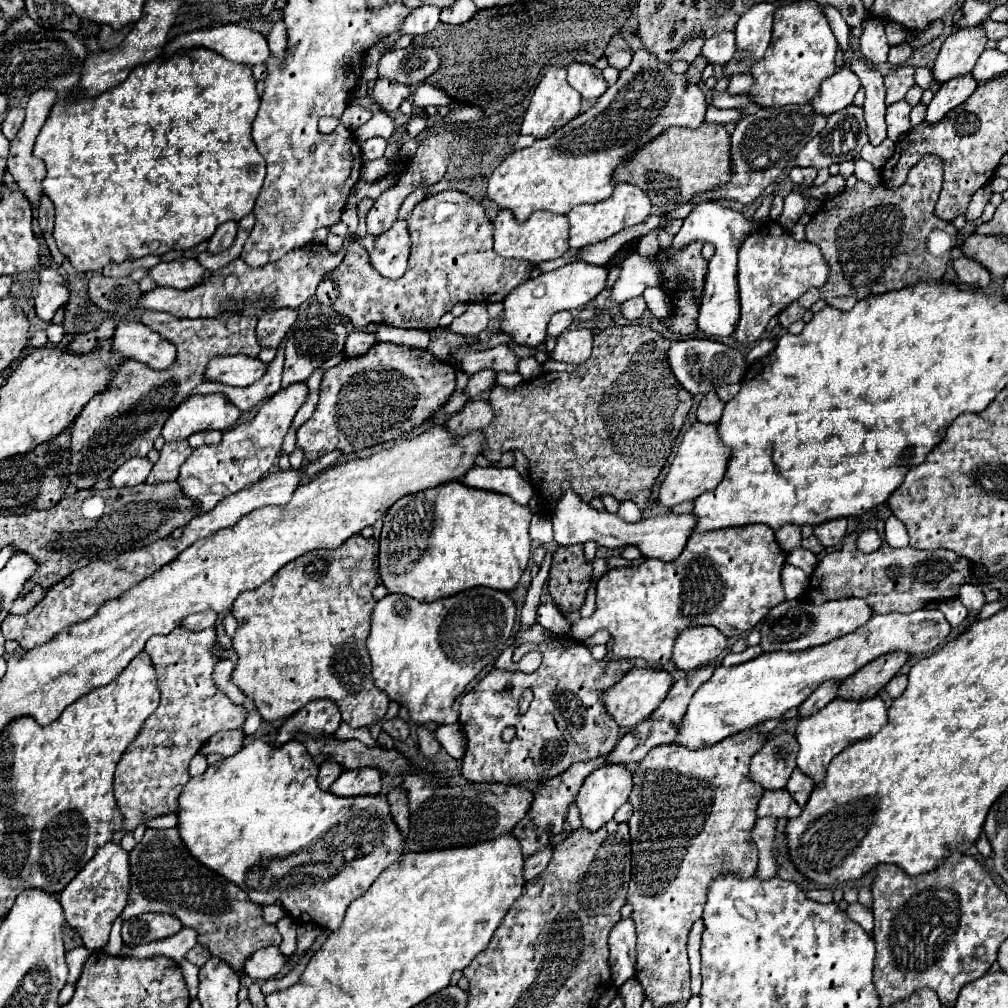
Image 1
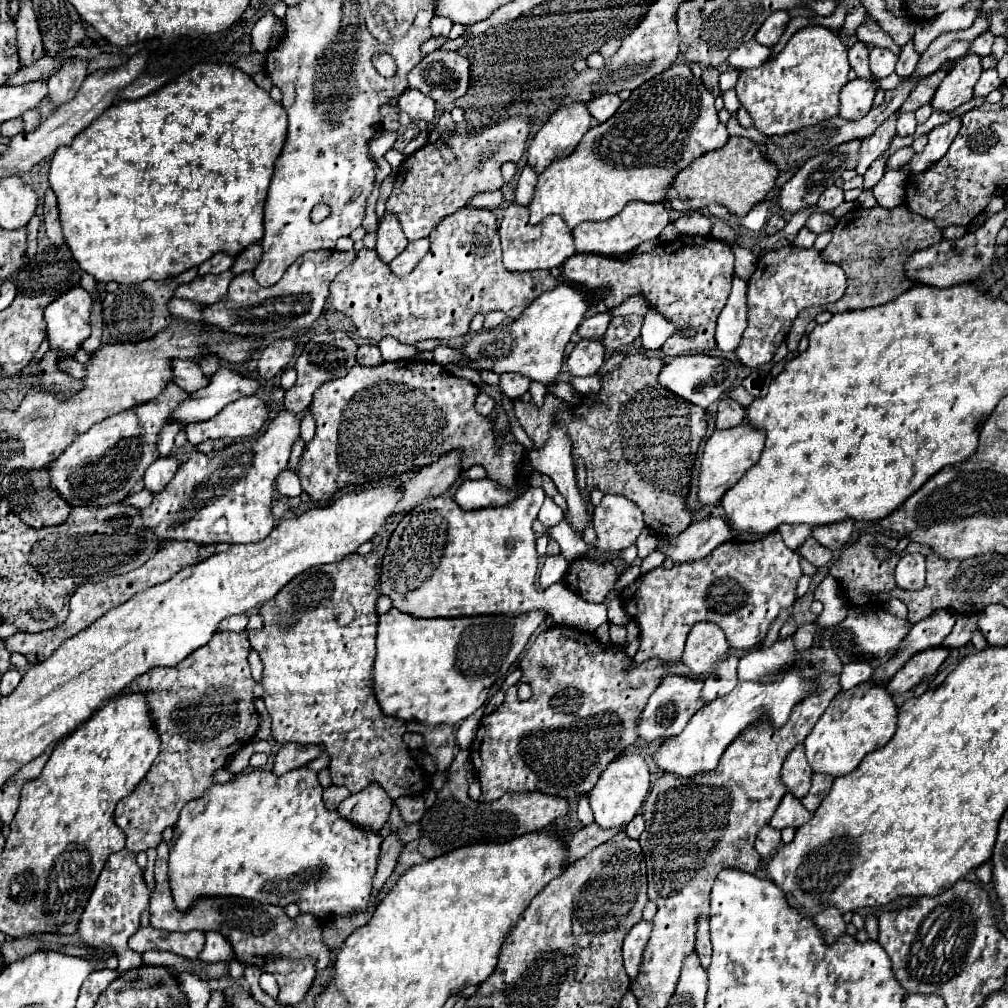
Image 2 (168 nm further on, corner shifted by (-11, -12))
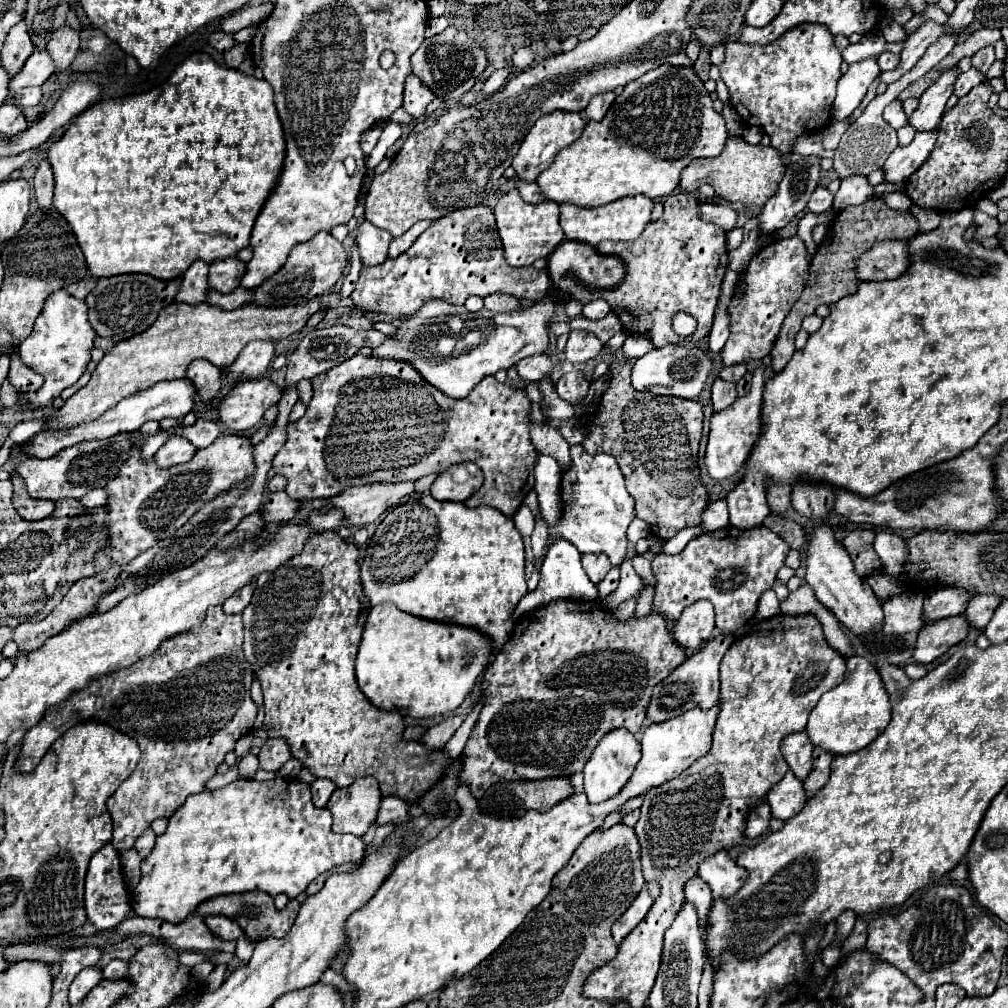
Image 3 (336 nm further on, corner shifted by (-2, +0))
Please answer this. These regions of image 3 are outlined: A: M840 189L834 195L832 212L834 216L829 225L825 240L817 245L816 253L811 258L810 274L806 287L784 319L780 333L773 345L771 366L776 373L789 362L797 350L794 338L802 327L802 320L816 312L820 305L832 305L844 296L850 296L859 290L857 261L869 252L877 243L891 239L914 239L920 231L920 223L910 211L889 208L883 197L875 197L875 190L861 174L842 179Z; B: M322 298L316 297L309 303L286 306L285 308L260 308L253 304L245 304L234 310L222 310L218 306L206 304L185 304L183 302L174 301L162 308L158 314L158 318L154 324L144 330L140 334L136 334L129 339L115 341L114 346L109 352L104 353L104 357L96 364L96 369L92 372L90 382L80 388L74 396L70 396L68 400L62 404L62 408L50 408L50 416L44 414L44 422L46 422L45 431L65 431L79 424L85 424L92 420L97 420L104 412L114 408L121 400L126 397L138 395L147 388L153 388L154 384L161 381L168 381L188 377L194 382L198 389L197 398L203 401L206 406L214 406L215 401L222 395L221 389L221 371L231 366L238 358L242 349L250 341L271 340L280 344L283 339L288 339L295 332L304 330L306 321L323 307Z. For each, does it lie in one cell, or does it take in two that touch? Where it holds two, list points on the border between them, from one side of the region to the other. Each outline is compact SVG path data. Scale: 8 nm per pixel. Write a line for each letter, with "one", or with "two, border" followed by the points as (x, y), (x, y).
A: two, border (873, 197), (857, 204), (848, 205), (834, 214)
B: two, border (221, 370), (207, 359), (197, 357), (185, 368), (185, 376)

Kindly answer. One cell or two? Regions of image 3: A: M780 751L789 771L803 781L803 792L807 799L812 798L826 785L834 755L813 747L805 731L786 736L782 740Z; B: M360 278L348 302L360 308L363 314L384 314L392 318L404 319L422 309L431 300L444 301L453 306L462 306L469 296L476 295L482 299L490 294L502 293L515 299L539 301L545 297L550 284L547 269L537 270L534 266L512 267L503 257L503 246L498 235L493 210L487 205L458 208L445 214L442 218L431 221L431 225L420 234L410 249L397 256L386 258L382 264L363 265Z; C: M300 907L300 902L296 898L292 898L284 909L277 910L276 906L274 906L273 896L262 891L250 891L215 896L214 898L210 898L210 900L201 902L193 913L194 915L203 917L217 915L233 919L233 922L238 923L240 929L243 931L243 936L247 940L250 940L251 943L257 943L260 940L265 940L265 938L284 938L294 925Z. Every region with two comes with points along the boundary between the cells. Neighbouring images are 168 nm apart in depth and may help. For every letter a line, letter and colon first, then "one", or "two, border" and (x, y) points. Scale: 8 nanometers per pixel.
A: two, border (814, 747), (811, 770), (804, 780)
B: one
C: one

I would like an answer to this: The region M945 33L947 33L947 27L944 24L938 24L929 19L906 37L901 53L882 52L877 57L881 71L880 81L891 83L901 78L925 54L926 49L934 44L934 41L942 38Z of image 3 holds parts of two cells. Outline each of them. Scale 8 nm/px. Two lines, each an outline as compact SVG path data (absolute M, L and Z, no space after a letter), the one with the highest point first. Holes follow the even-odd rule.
M930 19L923 22L914 33L906 37L903 50L899 53L901 61L898 67L892 71L881 72L880 81L891 83L901 78L925 54L926 49L945 33L947 33L947 27L944 24L938 24Z
M884 51L877 57L877 62L881 72L892 71L898 67L901 61L899 53Z

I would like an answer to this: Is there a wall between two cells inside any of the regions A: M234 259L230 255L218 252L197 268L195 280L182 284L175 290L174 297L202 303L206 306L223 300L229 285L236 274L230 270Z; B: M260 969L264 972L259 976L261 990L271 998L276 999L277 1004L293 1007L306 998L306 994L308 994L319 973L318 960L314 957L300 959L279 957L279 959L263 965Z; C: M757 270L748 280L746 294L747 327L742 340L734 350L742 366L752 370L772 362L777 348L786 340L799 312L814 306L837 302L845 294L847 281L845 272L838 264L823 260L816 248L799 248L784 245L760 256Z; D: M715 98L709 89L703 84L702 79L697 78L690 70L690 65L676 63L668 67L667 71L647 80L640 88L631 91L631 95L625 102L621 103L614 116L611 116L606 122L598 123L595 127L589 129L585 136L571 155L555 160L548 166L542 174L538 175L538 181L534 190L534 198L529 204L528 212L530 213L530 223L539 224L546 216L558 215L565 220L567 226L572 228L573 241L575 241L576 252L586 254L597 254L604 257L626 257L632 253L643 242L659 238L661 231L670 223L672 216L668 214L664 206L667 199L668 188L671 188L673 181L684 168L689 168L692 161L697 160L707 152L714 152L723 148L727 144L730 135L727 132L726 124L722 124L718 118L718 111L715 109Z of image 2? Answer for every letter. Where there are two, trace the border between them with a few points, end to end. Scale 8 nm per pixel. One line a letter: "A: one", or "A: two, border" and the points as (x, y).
A: two, border (229, 269), (213, 273), (198, 277)
B: two, border (264, 973), (269, 972), (275, 978), (277, 984), (276, 999)
C: one
D: two, border (663, 204), (640, 200), (630, 201), (611, 217), (599, 221), (583, 221), (572, 228)

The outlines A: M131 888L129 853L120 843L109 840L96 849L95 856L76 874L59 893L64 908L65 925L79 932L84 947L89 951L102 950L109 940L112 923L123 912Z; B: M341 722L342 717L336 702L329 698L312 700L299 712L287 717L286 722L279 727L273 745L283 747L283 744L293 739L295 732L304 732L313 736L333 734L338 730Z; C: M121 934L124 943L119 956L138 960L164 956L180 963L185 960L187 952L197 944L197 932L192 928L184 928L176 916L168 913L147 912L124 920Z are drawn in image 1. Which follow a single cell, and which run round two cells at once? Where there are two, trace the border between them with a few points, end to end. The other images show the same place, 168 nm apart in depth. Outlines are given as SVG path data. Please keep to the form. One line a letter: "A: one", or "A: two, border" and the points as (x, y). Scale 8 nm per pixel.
A: one
B: one
C: two, border (183, 927), (166, 938), (135, 945), (124, 943)

